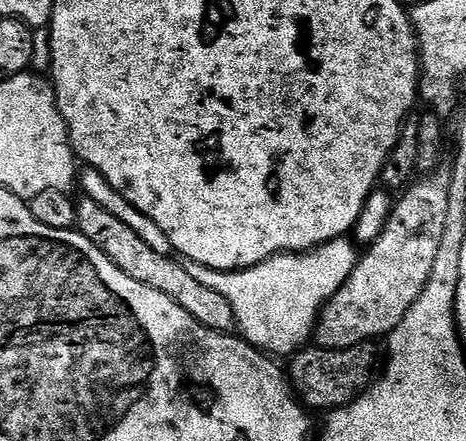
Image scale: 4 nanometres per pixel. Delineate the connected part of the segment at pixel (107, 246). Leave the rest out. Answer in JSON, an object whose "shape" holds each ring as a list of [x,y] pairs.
{"shape":[[[82,196],[76,202],[76,206],[76,230],[83,234],[92,245],[99,247],[124,274],[130,275],[131,279],[138,280],[139,283],[151,287],[152,290],[167,295],[209,330],[230,334],[236,328],[234,309],[227,299],[217,291],[212,291],[211,288],[196,282],[191,273],[185,269],[184,264],[173,261],[175,259],[172,256],[160,255],[153,247],[148,247],[147,243],[139,239],[139,235],[131,230],[131,227],[123,223],[121,219],[115,218],[115,215],[111,215],[91,198]]]}

